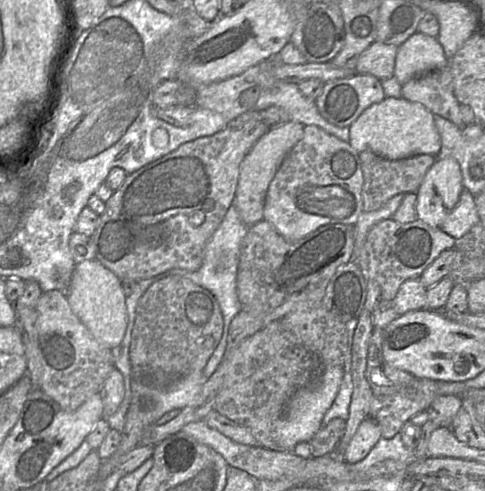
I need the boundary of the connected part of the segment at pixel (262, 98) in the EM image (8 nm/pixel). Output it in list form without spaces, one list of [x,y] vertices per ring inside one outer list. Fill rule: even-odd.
[[[260,62],[260,68],[253,66],[238,76],[202,87],[197,91],[196,105],[221,114],[228,122],[247,112],[279,106],[288,112],[289,122],[300,122],[304,126],[314,125],[342,141],[349,142],[349,127],[337,127],[326,121],[320,115],[315,101],[305,98],[292,83],[282,82],[273,77],[274,68]]]

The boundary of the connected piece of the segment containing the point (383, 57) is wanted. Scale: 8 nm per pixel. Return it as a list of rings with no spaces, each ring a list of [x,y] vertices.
[[[374,42],[356,60],[356,73],[372,75],[383,81],[394,76],[398,47]]]

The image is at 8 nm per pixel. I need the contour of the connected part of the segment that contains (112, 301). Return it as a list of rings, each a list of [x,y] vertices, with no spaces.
[[[96,259],[84,260],[76,264],[66,293],[73,313],[97,341],[110,349],[120,344],[128,323],[127,297],[122,281],[112,271]]]

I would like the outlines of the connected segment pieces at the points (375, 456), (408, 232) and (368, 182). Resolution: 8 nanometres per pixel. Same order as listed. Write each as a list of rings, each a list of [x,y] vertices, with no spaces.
[[[400,433],[392,438],[380,438],[370,453],[354,467],[360,471],[367,471],[371,466],[387,459],[393,459],[405,465],[411,462],[415,450],[406,447]]]
[[[418,218],[405,224],[384,219],[369,230],[362,248],[352,261],[359,266],[366,282],[373,280],[380,285],[383,299],[387,302],[396,296],[405,281],[420,277],[442,252],[454,245],[453,237]]]
[[[370,151],[360,153],[364,179],[361,192],[363,210],[374,211],[381,208],[389,199],[396,195],[416,193],[436,158],[437,156],[433,155],[417,155],[400,160],[388,160]]]

